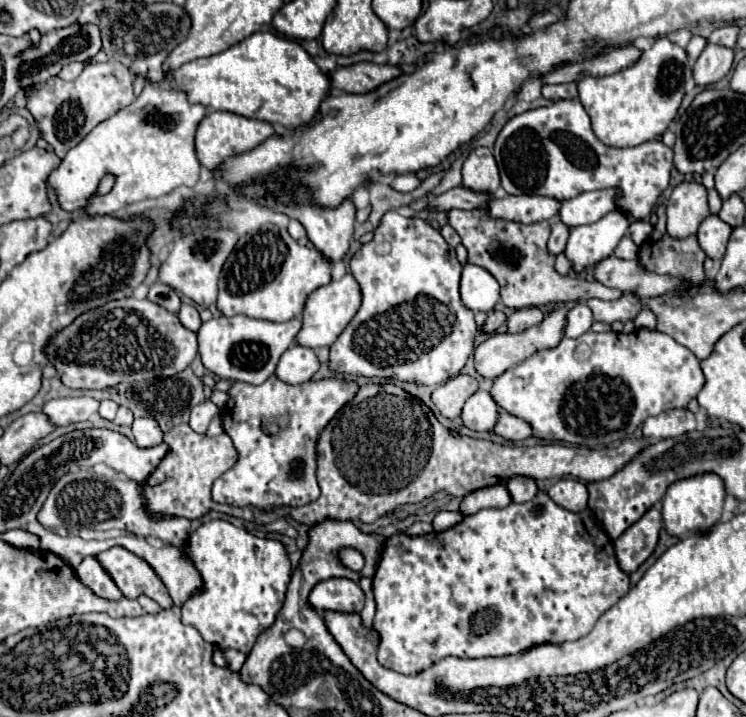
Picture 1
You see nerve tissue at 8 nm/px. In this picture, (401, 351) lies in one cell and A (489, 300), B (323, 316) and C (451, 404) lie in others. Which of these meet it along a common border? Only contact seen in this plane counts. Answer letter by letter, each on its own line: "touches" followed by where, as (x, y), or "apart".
A: touches (460, 294)
B: touches (357, 309)
C: touches (447, 379)

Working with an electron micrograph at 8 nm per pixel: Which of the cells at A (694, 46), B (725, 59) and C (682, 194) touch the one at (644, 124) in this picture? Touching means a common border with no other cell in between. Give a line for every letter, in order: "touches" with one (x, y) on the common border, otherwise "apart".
A: touches (687, 55)
B: touches (692, 71)
C: apart

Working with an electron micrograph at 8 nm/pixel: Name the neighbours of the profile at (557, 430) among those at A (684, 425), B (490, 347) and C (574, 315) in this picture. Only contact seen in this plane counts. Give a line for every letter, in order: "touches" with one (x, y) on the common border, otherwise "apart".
A: touches (659, 414)
B: touches (529, 357)
C: touches (577, 336)

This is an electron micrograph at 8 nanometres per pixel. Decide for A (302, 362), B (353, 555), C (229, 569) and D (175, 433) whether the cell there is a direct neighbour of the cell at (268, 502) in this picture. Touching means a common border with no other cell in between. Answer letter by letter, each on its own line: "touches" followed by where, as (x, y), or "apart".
A: touches (288, 382)
B: apart
C: apart
D: touches (235, 459)

